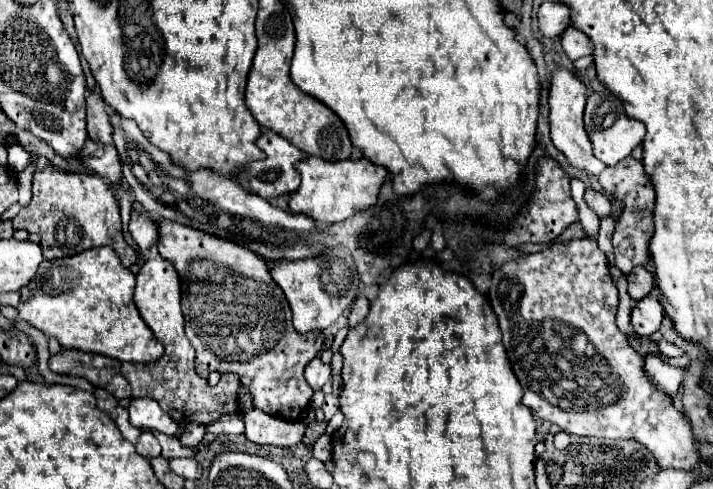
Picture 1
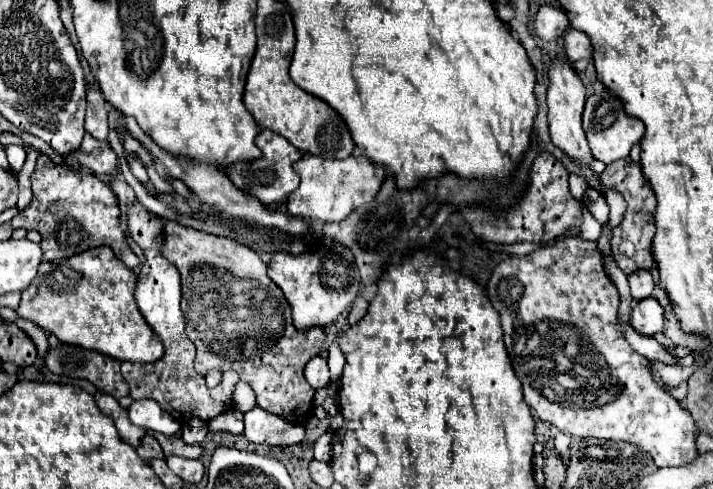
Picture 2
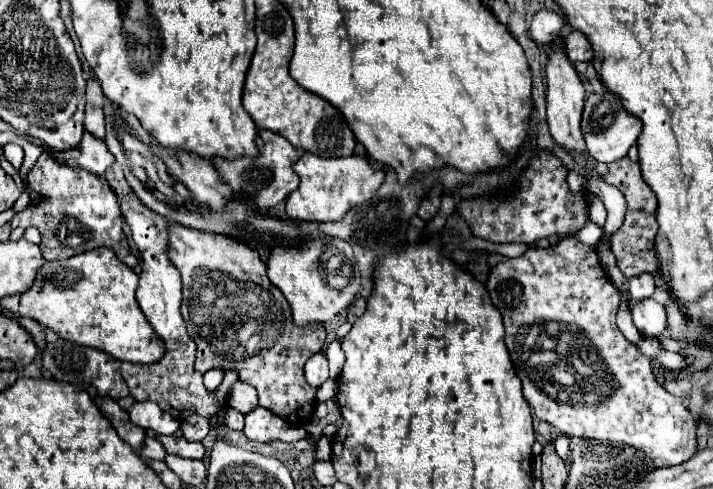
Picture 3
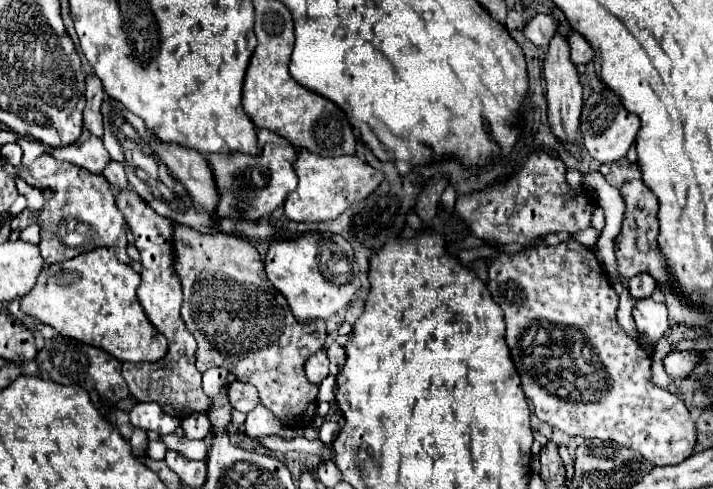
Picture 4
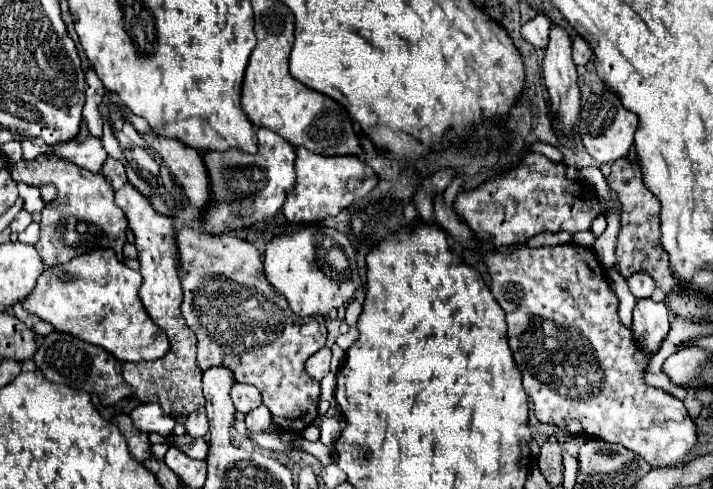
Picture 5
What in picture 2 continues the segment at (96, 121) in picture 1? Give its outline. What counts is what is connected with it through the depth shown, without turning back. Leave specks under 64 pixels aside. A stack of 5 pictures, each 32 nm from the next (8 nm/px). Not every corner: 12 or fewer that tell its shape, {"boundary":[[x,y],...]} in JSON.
{"boundary":[[96,82],[86,94],[86,132],[108,140],[106,100]]}

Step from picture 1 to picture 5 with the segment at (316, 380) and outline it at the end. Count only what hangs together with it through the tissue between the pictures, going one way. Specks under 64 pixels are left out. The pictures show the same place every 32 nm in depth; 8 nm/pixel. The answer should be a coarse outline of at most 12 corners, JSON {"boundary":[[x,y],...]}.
{"boundary":[[318,350],[308,362],[306,372],[322,380],[330,372],[332,350]]}

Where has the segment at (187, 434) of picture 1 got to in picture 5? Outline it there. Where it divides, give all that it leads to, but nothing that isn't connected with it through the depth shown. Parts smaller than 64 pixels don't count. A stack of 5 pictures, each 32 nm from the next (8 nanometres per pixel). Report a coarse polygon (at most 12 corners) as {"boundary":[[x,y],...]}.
{"boundary":[[206,410],[190,414],[186,430],[190,436],[208,434]]}

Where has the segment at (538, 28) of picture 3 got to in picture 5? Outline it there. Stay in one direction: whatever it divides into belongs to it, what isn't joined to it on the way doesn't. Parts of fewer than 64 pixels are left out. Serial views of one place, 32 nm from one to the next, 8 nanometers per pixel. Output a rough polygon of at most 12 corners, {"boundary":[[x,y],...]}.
{"boundary":[[544,14],[522,26],[522,38],[536,50],[548,46],[550,20]]}

